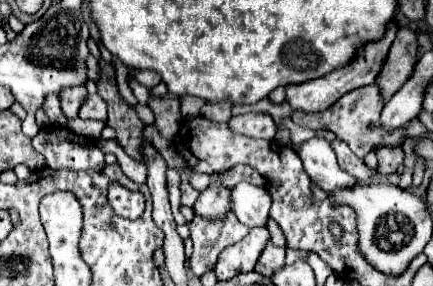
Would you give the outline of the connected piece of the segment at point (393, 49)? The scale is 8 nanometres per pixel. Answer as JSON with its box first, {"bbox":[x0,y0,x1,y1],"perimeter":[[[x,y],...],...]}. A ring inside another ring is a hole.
{"bbox":[376,28,416,102],"perimeter":[[[398,28],[396,38],[390,46],[386,62],[376,76],[376,84],[384,96],[384,102],[404,86],[404,82],[412,76],[416,64],[416,34],[408,28]]]}

